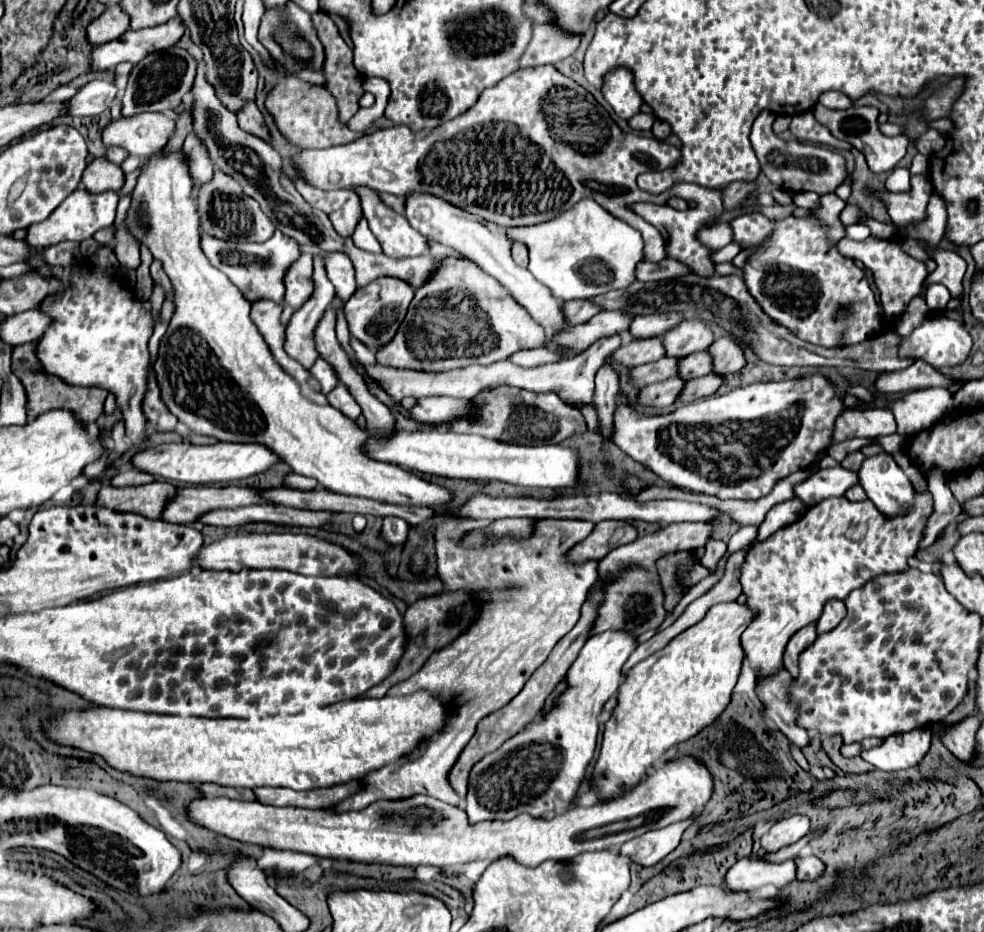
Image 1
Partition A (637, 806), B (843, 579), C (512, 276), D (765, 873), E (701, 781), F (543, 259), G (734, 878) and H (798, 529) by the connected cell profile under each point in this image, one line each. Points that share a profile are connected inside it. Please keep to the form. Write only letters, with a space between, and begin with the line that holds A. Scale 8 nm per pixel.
A E
B H
C
D G
F

